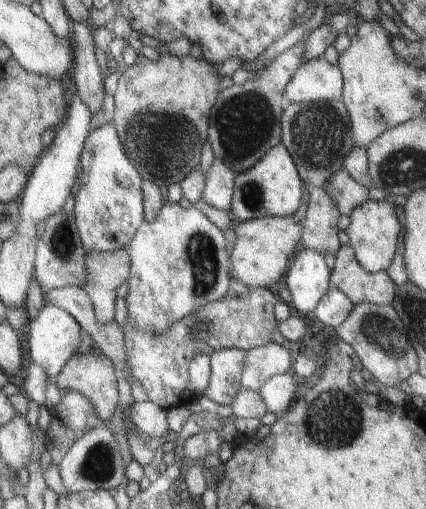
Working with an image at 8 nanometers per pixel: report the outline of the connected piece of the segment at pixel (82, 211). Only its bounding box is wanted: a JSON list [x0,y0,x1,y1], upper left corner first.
[76,122,146,252]

